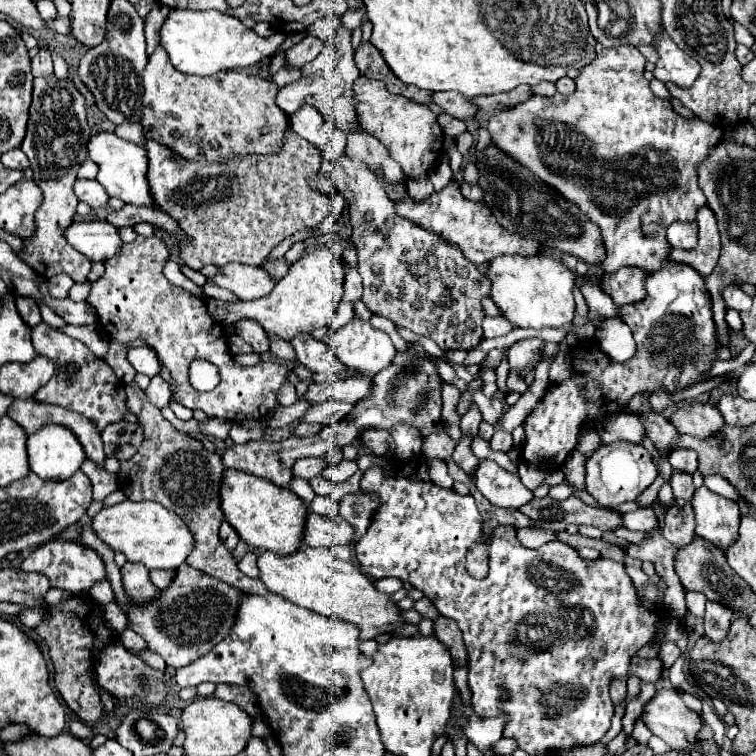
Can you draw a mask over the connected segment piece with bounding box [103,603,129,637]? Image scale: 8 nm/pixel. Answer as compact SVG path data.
M109 603L109 605L105 605L103 611L105 611L105 617L107 617L107 625L111 625L111 629L115 629L115 635L119 637L121 631L129 625L125 613L119 609L117 603Z

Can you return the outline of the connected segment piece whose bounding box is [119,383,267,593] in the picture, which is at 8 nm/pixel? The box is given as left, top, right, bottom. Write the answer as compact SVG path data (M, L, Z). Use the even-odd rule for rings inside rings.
M137 383L125 387L127 391L127 409L139 417L143 427L143 443L139 451L129 459L121 461L121 491L129 501L157 501L169 511L175 511L189 527L195 547L187 557L187 563L211 577L225 581L231 587L237 587L245 593L267 593L261 579L251 579L243 575L237 567L237 561L219 541L219 525L223 521L219 507L219 485L223 477L223 463L217 453L207 451L195 437L179 433L163 419L161 411L147 399Z

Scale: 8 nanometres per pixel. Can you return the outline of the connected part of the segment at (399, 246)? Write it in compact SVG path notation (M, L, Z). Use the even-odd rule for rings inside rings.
M343 157L333 181L319 171L311 177L311 187L329 197L333 197L337 189L349 205L349 221L355 231L353 243L359 255L359 273L363 277L361 301L371 313L391 319L397 327L433 339L443 351L473 349L483 339L481 321L485 313L481 299L487 297L487 277L483 277L483 273L471 265L459 249L443 245L435 233L425 233L425 229L399 217L395 213L395 203L385 195L383 185L367 165ZM369 247L385 249L379 273L369 265Z

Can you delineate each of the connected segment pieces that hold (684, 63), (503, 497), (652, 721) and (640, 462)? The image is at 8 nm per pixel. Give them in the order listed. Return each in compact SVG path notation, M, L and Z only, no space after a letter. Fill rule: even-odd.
M657 33L653 47L659 55L653 75L655 79L667 83L673 81L679 87L691 87L693 81L699 77L699 63L695 59L691 59L687 53L683 53L673 41L671 37L667 37L667 33Z
M481 461L475 473L475 485L495 507L503 509L519 509L533 499L533 491L529 491L517 475L493 461Z
M659 689L645 703L641 719L653 735L661 737L675 751L691 749L703 725L701 717L685 707L675 689Z
M617 441L611 445L601 445L587 459L587 493L593 495L601 505L615 507L625 501L635 501L657 477L657 467L643 445Z

